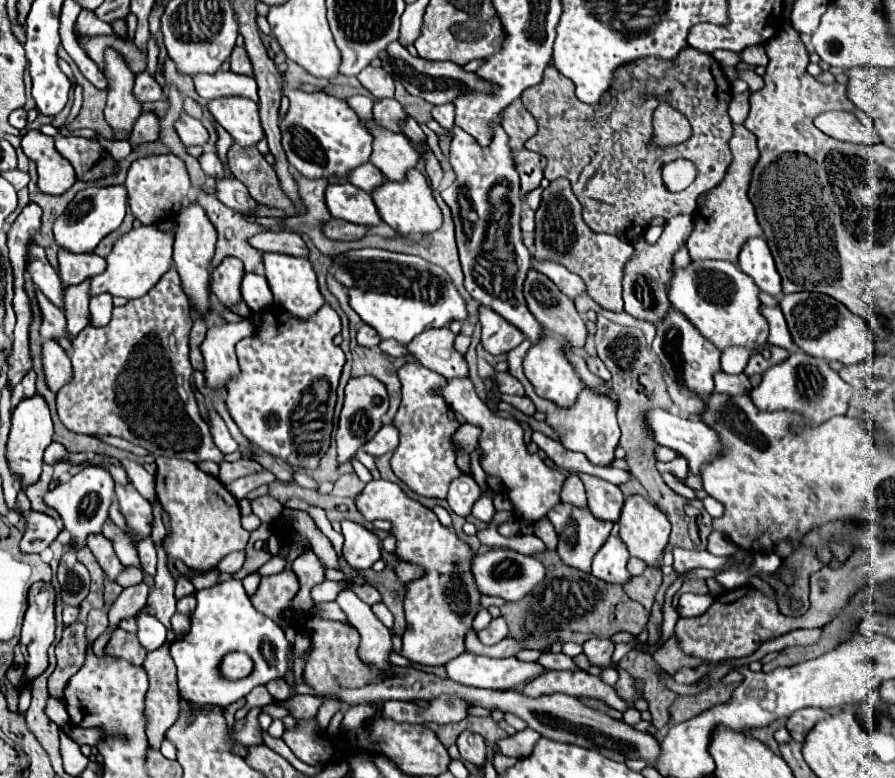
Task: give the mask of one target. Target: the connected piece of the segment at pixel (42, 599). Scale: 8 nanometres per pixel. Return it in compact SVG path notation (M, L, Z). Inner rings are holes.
M37 583L29 591L29 609L25 613L23 631L19 639L21 653L25 657L25 675L17 689L37 679L49 665L47 649L55 637L55 591L51 583Z

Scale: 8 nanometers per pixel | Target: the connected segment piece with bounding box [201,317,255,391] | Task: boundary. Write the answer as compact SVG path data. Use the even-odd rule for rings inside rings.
M243 317L239 323L225 323L209 327L205 341L201 343L201 353L205 357L205 381L207 387L215 391L225 387L229 377L237 375L237 357L235 345L239 339L253 335L253 325L249 317Z

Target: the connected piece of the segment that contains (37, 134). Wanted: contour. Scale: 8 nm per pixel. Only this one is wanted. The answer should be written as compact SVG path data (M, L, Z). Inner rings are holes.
M27 131L21 139L23 153L37 163L39 189L49 195L61 195L75 183L75 173L69 161L65 161L55 145L53 137L43 135L41 131Z

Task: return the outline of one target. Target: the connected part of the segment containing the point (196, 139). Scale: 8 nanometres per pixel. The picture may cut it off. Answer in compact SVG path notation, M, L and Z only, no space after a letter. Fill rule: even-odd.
M181 115L177 121L175 121L175 131L179 135L179 139L183 141L185 147L191 147L191 145L203 145L207 143L209 135L207 135L207 129L201 125L201 121L189 117L189 115Z

